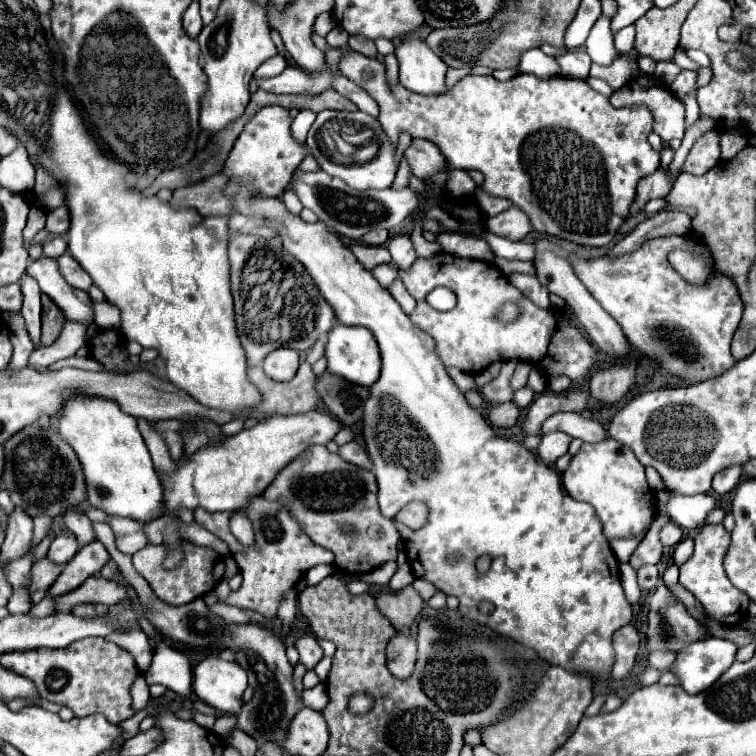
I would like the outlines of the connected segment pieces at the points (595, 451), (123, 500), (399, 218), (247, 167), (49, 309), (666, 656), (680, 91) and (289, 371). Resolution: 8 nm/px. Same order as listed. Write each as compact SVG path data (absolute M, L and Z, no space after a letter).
M614 439L600 443L582 443L562 473L562 485L576 501L590 503L602 521L602 533L608 541L624 537L642 537L656 515L656 493L646 483L644 467L634 453Z
M72 397L60 413L60 433L76 451L88 489L88 503L108 515L152 521L164 515L162 485L154 471L150 453L136 427L136 419L104 397Z
M322 169L316 173L300 173L290 187L296 191L296 195L300 197L302 205L312 209L320 221L324 221L324 225L328 225L328 229L332 229L334 233L360 241L362 235L366 235L368 231L374 229L392 229L396 225L400 225L406 217L410 217L414 211L418 211L420 207L420 195L412 189L412 187L402 187L402 189L370 189L370 191L358 191L348 187L344 181L340 181L338 177L332 177L328 173L324 173Z
M278 105L262 107L244 125L244 131L240 133L240 137L236 139L232 151L228 153L228 157L224 161L222 173L226 173L228 177L246 179L246 183L250 185L250 189L254 193L264 193L266 197L276 197L278 193L282 193L288 187L294 169L308 155L306 145L300 145L292 139L290 123L292 123L292 119L288 115L288 109L278 107Z
M42 295L42 335L40 335L40 343L52 345L56 341L56 337L60 335L64 321L66 321L64 315L52 303L52 299L48 295Z
M652 653L650 655L650 667L656 667L656 669L670 669L670 665L676 661L676 653Z
M682 71L676 81L672 83L672 91L676 91L678 97L684 97L690 91L696 91L696 73L694 71Z
M276 349L264 359L264 373L272 381L288 381L298 371L298 353L294 349Z

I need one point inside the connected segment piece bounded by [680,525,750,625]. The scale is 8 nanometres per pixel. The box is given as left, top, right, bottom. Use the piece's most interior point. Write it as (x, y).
(703, 575)

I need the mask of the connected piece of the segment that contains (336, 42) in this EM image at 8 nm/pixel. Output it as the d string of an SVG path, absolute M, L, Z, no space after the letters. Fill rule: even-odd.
M336 26L326 36L326 41L331 47L347 46L349 34L341 27Z

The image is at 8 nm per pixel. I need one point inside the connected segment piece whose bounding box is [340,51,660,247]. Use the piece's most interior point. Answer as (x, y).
(557, 149)

